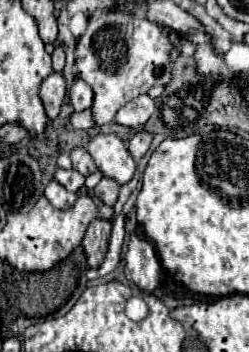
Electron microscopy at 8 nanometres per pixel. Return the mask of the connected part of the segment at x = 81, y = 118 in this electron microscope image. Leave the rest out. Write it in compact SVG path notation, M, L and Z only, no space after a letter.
M85 109L81 113L73 113L71 115L71 125L75 129L93 129L95 127L95 119L93 119L91 109Z

